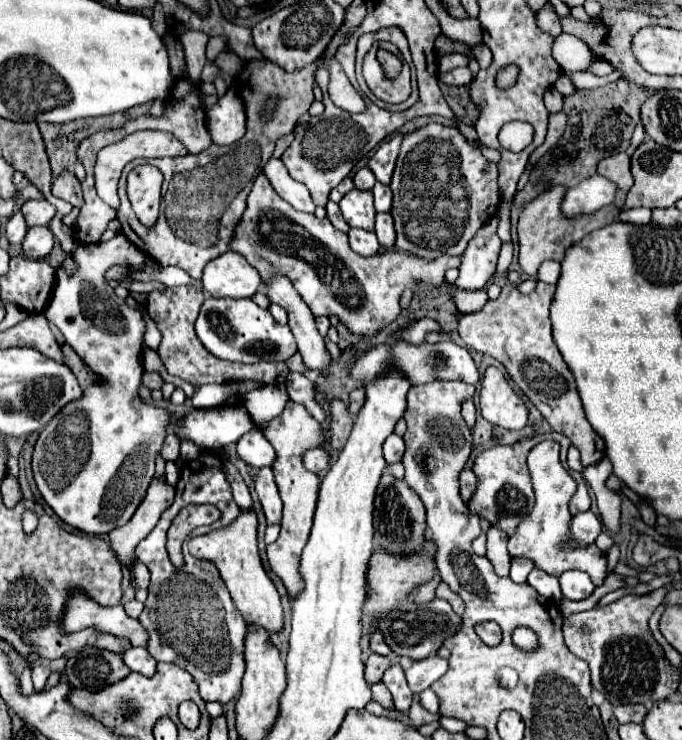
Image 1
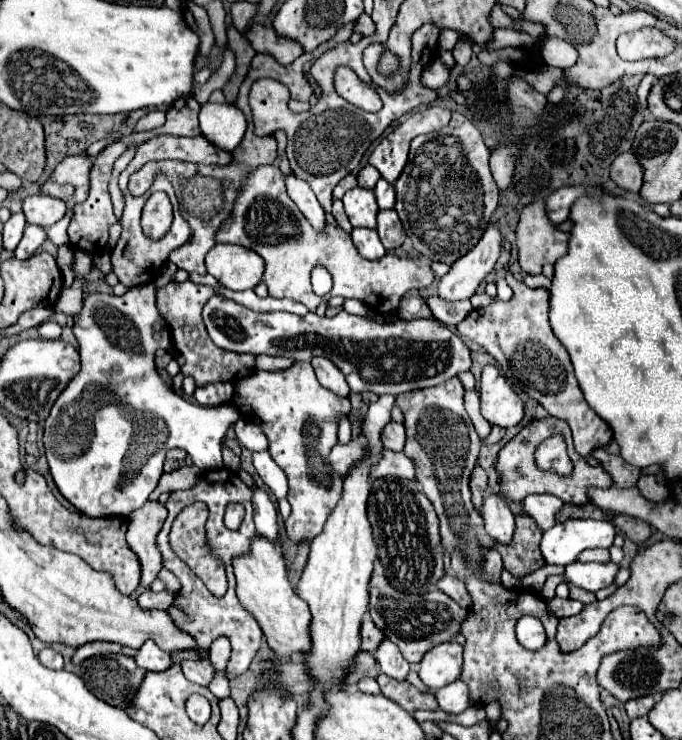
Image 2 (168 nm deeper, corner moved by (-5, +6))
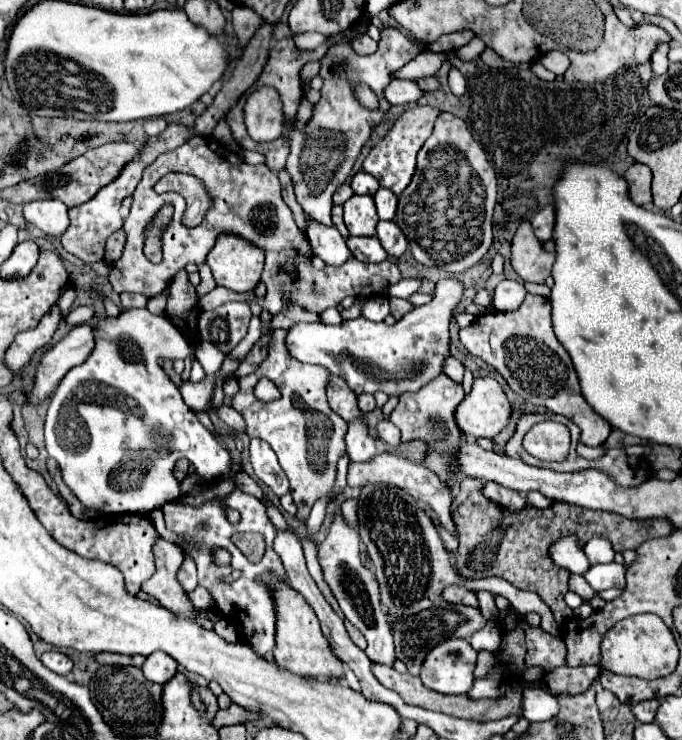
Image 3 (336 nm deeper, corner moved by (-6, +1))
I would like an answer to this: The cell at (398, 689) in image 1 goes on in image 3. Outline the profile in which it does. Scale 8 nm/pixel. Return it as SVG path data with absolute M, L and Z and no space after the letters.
M342 512L334 514L330 532L328 532L326 540L318 546L318 562L322 566L326 584L330 586L330 590L336 596L342 612L346 614L346 620L350 620L366 636L366 640L368 640L366 656L372 662L380 662L380 664L392 666L392 662L396 660L394 640L392 640L390 626L386 622L386 614L384 614L384 610L380 606L378 582L376 582L372 570L368 570L366 566L362 566L358 530L352 528L352 526L348 526L348 522L346 522L346 518L344 518Z

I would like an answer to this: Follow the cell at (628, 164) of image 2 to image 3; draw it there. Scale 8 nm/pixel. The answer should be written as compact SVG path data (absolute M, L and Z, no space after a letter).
M632 164L626 174L624 174L628 186L630 186L630 198L634 204L644 206L652 202L652 194L650 194L650 180L652 180L652 172L648 166L644 164Z

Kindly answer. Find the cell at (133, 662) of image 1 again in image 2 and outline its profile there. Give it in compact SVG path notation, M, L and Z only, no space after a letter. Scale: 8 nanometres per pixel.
M145 641L135 655L135 663L147 671L165 671L171 665L171 655L163 653L153 641Z

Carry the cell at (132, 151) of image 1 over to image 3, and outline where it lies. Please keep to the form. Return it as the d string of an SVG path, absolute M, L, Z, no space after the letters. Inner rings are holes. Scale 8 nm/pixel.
M194 136L188 142L184 142L184 146L178 146L176 150L160 154L150 166L146 166L142 180L138 182L132 198L134 198L132 210L124 222L124 230L128 234L126 248L124 248L122 258L112 264L112 272L108 276L114 292L118 292L118 294L138 292L148 298L164 294L164 290L168 288L168 280L180 268L184 268L186 264L204 262L206 254L214 246L216 236L222 232L238 234L266 250L266 267L263 269L261 281L266 284L268 290L266 290L266 296L257 298L247 296L247 292L230 292L224 287L216 286L214 290L202 297L204 311L213 310L226 302L241 301L255 302L264 310L268 310L270 314L278 314L284 308L284 304L288 300L292 300L292 302L304 306L306 310L324 312L330 306L338 306L338 302L344 300L346 296L354 296L354 298L384 296L386 288L402 278L398 266L390 264L386 260L380 264L366 264L356 258L350 258L340 268L334 268L334 266L326 266L322 270L312 268L312 248L308 244L306 234L302 230L298 230L290 208L282 200L278 176L272 170L268 170L266 164L258 164L258 166L246 164L238 154L230 152L216 138ZM168 172L192 174L192 176L200 178L204 188L208 190L208 194L212 198L212 206L208 208L208 214L200 226L196 226L196 228L182 226L180 216L183 216L186 204L180 194L154 192L154 184ZM168 203L174 206L174 214L161 235L163 259L160 264L152 264L142 254L144 232L150 226L156 212ZM250 214L252 214L252 222L250 222ZM298 250L304 250L306 254L302 256ZM298 274L300 274L300 278L298 278Z

